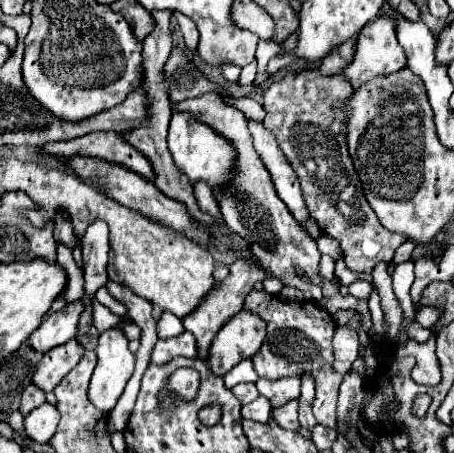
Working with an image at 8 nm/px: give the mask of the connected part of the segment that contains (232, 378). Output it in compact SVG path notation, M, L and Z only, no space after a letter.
M243 359L237 367L233 367L225 377L223 377L223 381L225 381L225 387L229 387L229 389L233 389L235 385L239 385L239 383L247 383L247 381L257 381L257 373L255 373L255 369L253 369L253 363L251 363L251 359Z

